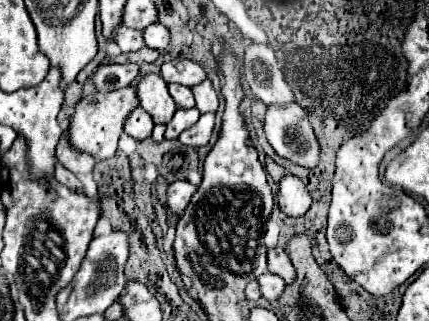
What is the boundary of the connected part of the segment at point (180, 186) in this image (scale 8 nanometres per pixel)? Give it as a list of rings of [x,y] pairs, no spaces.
[[[173,181],[167,187],[167,207],[175,213],[181,215],[183,209],[189,205],[191,195],[197,191],[195,185],[191,185],[189,181]]]

